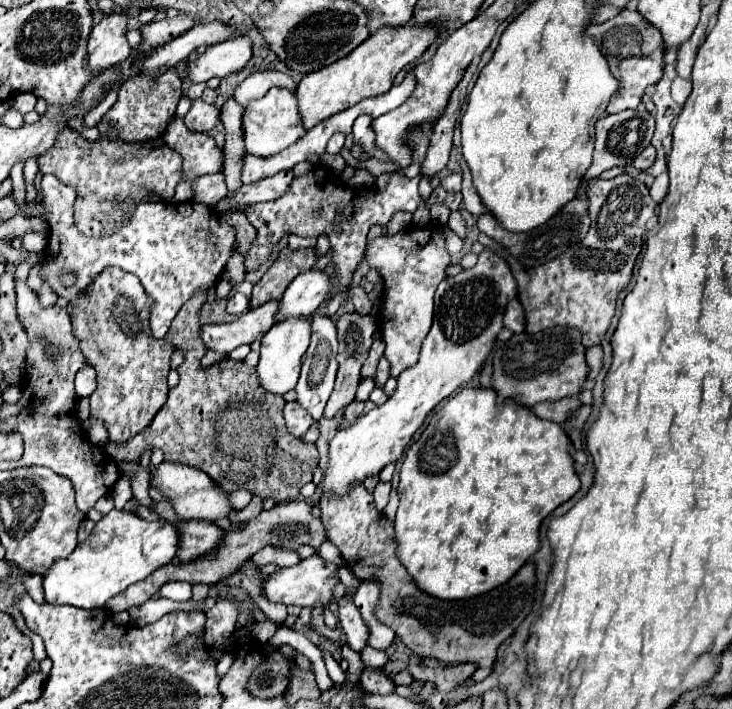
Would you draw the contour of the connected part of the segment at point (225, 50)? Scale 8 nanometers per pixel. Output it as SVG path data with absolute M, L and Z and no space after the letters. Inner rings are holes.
M230 38L226 42L212 44L194 62L184 64L184 78L190 82L208 82L218 76L224 78L232 72L240 72L252 58L252 46L248 38Z

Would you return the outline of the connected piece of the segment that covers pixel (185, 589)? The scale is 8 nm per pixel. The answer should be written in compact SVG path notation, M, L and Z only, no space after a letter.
M168 582L168 584L164 584L162 586L162 596L166 596L166 598L170 598L170 600L180 600L180 602L184 602L184 600L190 600L190 596L192 596L192 586L188 584L188 582Z

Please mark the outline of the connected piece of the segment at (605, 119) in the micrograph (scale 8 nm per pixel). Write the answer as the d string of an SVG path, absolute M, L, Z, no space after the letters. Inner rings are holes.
M640 104L636 110L624 110L618 114L602 116L596 122L596 148L594 148L594 162L584 174L584 178L598 178L604 170L620 166L624 168L628 162L632 162L646 146L650 146L654 136L654 116Z

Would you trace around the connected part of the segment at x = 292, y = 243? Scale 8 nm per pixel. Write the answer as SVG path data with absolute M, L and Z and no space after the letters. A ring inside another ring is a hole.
M290 234L290 240L288 240L288 248L292 248L292 250L298 250L298 248L312 248L312 246L316 246L317 238L309 237L309 238L300 238L300 236L294 236L294 234Z

